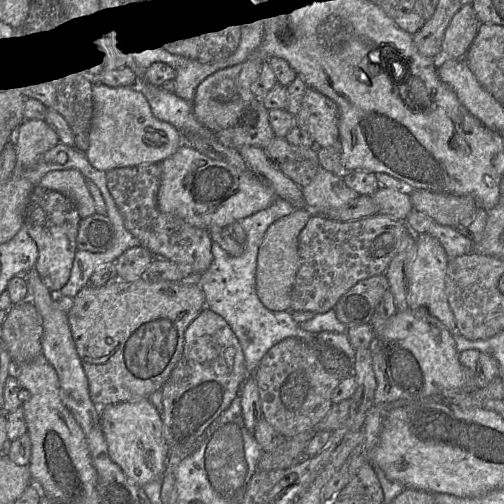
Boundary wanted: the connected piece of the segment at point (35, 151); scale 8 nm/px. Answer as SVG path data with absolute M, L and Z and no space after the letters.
M24 119L17 127L13 144L17 155L17 167L35 166L44 153L59 143L56 131L39 119Z

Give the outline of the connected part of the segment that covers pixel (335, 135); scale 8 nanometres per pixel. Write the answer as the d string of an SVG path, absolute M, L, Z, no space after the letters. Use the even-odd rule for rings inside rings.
M308 87L301 107L295 115L296 125L309 133L314 147L328 147L339 142L339 110L337 104L321 92Z

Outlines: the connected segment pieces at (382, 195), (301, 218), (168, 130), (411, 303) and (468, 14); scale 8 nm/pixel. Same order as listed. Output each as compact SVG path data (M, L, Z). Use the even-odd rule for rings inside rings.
M379 186L372 194L377 213L387 215L393 219L405 221L407 215L414 209L409 189L400 191L393 188Z
M309 208L295 209L273 222L259 246L256 266L256 291L261 303L271 311L290 311L291 292L299 269L298 236L311 216Z
M92 80L93 115L89 132L89 146L85 151L89 163L104 172L126 166L145 163L162 162L172 156L185 144L183 135L169 122L156 118L145 95L135 88L128 86L110 86L102 80Z
M423 233L415 235L415 257L410 268L410 279L407 293L408 309L425 308L437 318L450 332L456 332L456 321L448 304L445 277L448 264L447 254L439 240Z
M472 4L462 6L452 17L442 41L442 57L462 59L473 42L479 18Z

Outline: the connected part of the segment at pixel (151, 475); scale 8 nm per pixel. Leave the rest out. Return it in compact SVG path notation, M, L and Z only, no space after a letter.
M149 398L101 407L100 423L111 460L130 481L143 487L162 476L168 446L163 435L161 415Z

